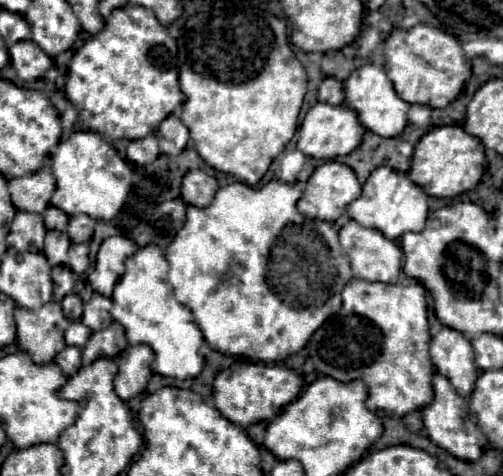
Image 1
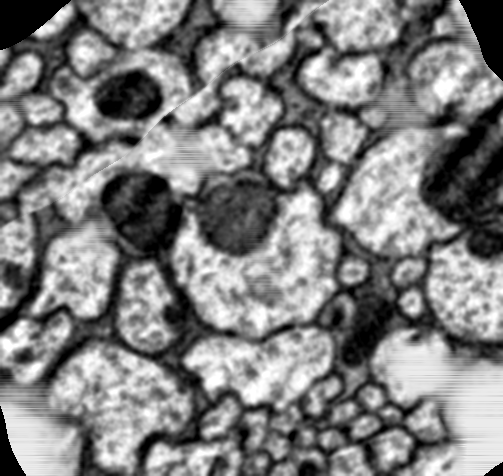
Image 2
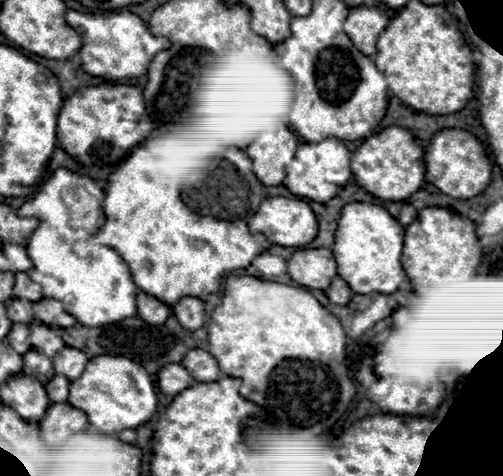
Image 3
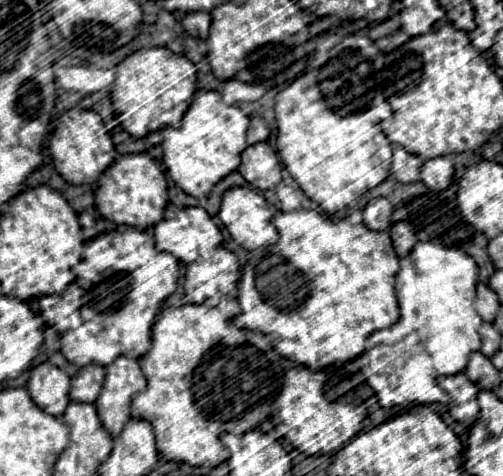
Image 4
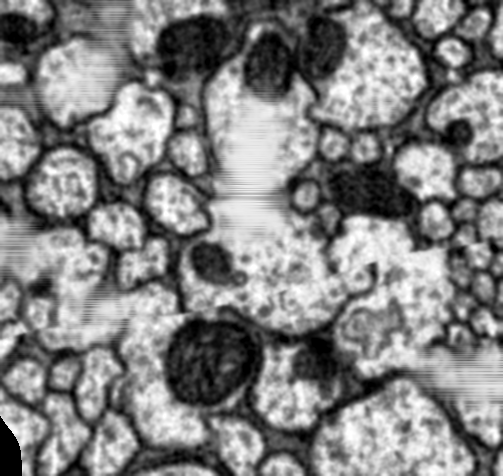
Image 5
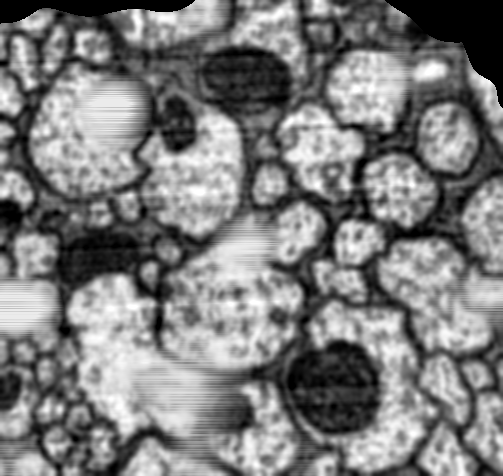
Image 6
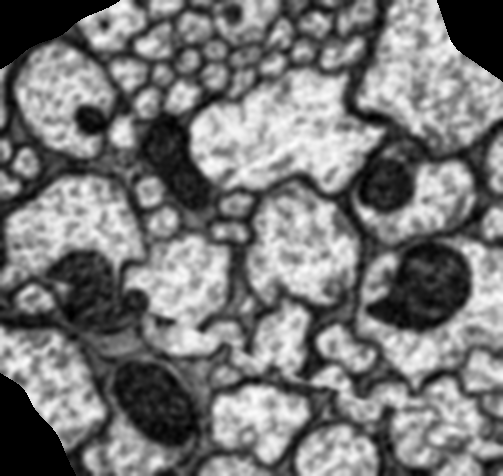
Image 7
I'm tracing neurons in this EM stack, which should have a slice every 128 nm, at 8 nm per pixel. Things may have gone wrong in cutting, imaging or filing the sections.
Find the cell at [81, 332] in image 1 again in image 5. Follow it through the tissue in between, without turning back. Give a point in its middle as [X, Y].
[485, 324]

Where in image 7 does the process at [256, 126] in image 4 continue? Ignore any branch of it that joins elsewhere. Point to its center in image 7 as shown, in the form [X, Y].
[224, 374]

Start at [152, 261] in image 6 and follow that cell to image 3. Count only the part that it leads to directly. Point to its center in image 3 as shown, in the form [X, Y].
[152, 311]

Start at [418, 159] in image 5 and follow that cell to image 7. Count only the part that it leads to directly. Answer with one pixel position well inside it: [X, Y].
[146, 105]

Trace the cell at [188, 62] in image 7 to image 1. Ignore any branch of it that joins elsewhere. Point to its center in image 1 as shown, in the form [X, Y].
[55, 242]

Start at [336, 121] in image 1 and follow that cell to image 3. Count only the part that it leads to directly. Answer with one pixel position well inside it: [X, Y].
[316, 268]

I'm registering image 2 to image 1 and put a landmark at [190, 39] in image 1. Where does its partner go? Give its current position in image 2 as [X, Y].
[490, 210]

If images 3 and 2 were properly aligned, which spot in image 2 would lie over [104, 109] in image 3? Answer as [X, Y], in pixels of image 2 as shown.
[132, 302]

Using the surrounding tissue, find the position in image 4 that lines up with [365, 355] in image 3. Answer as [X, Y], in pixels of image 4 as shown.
[276, 62]

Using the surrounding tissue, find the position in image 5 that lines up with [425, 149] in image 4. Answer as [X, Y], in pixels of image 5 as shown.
[350, 124]

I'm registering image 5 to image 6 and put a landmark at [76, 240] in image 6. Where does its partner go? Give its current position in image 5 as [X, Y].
[392, 172]

